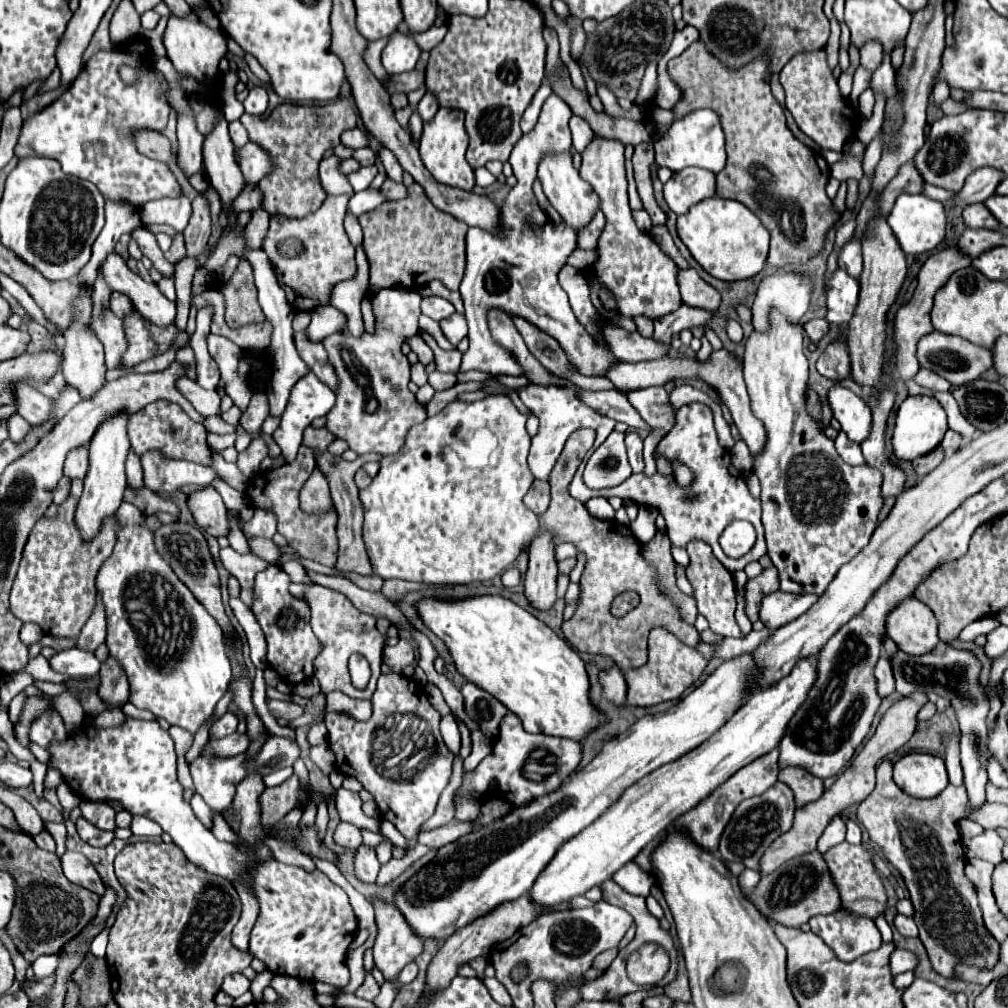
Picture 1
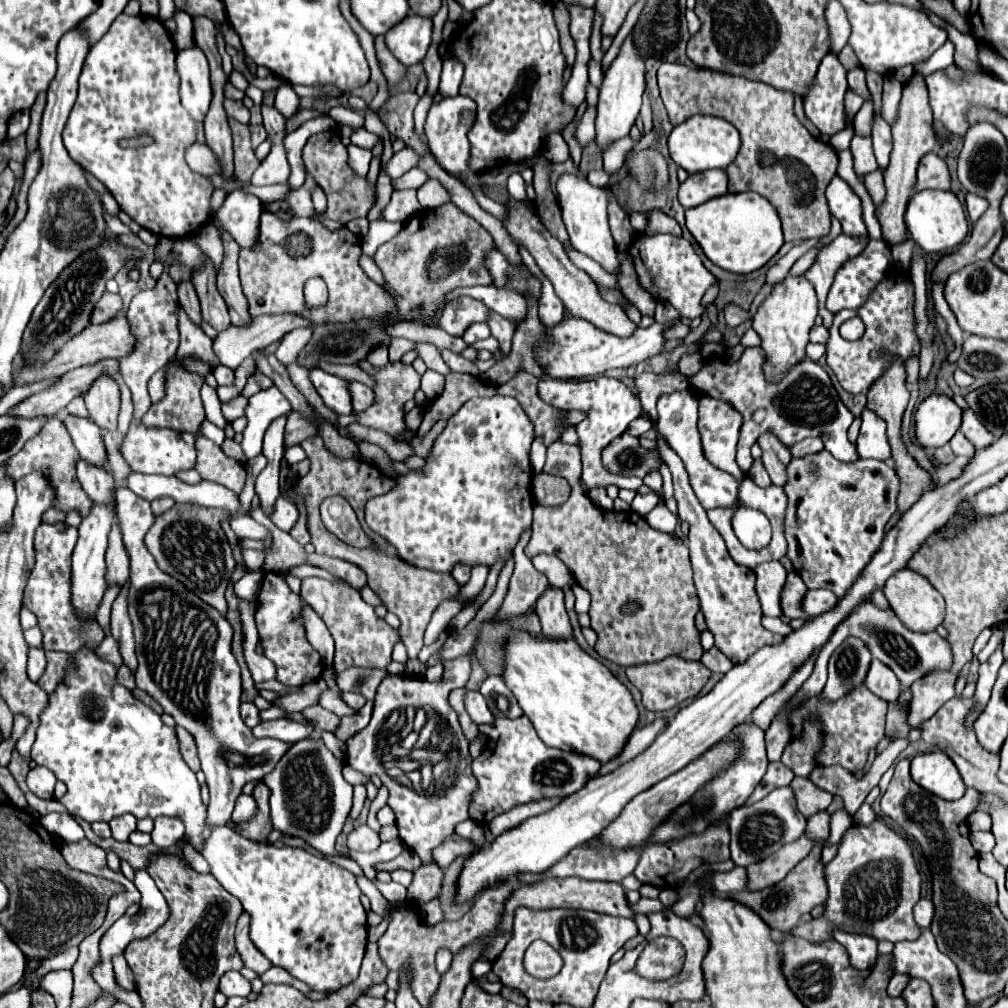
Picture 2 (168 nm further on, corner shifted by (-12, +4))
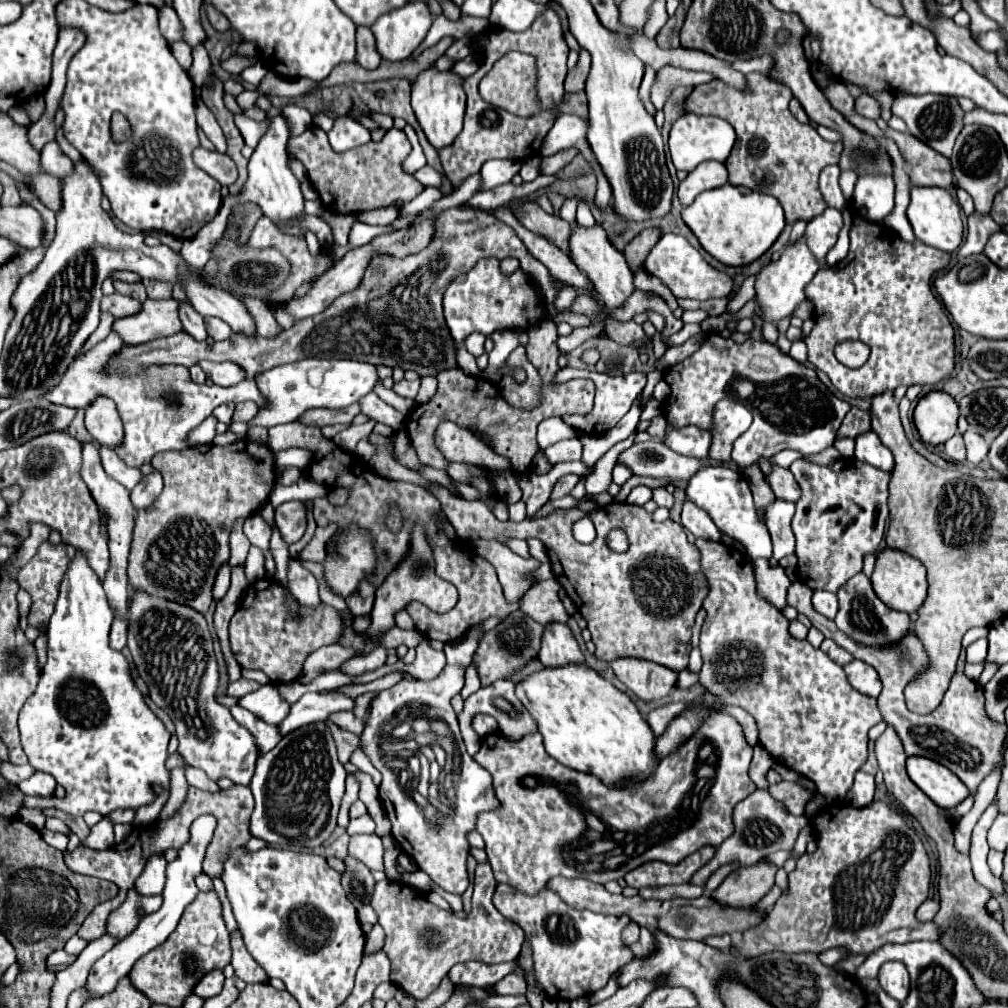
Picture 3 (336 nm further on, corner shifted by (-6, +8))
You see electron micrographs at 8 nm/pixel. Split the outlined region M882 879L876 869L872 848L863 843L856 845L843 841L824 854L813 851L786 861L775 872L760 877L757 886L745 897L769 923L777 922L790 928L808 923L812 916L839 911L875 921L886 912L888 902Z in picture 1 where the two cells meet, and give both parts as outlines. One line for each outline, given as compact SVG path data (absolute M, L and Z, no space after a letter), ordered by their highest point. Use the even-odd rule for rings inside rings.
M841 844L829 848L822 854L831 875L832 884L840 894L840 911L855 915L856 917L871 918L875 921L880 914L886 912L888 894L884 887L883 877L878 873L874 862L872 848L860 844Z
M817 851L790 859L775 872L760 877L757 886L745 897L769 923L777 922L790 928L808 923L812 916L839 912L841 904L839 891L832 884L826 861Z

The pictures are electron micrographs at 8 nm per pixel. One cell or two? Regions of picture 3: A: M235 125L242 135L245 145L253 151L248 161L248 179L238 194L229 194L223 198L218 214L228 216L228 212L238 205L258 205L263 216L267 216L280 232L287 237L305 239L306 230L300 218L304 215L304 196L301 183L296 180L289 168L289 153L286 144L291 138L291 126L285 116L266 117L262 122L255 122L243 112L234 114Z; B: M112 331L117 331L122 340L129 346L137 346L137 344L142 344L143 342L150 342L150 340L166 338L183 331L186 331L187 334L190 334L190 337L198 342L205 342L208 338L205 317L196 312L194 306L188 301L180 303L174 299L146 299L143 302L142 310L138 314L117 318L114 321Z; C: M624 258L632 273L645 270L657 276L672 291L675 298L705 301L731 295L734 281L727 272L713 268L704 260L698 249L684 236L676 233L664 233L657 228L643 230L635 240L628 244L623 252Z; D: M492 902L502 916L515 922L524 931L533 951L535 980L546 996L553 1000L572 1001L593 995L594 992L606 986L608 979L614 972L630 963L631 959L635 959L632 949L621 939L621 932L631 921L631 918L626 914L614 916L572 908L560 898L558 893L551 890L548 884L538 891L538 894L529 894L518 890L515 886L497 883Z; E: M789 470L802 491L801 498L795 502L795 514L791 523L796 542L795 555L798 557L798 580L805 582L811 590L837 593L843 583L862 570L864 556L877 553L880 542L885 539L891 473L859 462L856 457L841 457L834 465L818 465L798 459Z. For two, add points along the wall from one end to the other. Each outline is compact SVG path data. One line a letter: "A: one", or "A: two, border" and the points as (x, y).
A: two, border (270, 118), (265, 134), (252, 150)
B: two, border (179, 302), (178, 314), (184, 330)
C: two, border (661, 235), (654, 242), (645, 257), (643, 266), (645, 269)
D: one
E: one

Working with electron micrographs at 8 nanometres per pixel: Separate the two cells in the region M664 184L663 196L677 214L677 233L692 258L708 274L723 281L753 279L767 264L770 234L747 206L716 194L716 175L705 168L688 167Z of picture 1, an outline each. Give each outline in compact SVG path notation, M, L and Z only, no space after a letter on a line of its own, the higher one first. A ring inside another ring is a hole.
M688 167L673 174L663 185L663 196L670 210L677 215L688 212L701 200L717 195L716 175L705 168Z
M718 195L707 200L701 200L698 204L691 206L688 212L677 215L677 233L680 240L692 254L692 258L708 274L718 278L718 280L739 281L753 279L767 264L770 234L764 224L756 217L756 214L736 200L722 199Z

